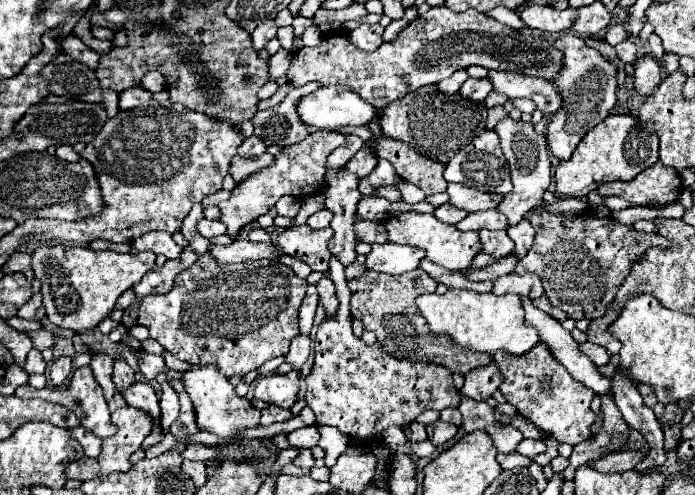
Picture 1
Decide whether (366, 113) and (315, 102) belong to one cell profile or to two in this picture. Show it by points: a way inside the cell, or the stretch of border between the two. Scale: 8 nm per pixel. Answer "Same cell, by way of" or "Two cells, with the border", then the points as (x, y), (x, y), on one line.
Same cell, by way of (341, 104)

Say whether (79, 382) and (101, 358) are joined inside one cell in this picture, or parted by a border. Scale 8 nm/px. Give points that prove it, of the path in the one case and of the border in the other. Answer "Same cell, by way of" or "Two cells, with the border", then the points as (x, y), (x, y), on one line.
Two cells, with the border (89, 366), (91, 367), (94, 379), (97, 380), (99, 386), (101, 386), (103, 394), (109, 402)

